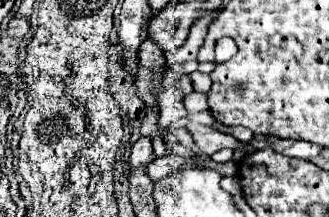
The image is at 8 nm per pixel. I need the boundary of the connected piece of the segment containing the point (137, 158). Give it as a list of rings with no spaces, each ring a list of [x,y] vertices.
[[[142,137],[134,143],[132,153],[130,153],[130,167],[132,169],[146,169],[154,161],[154,151],[152,151],[152,141],[148,137]]]

